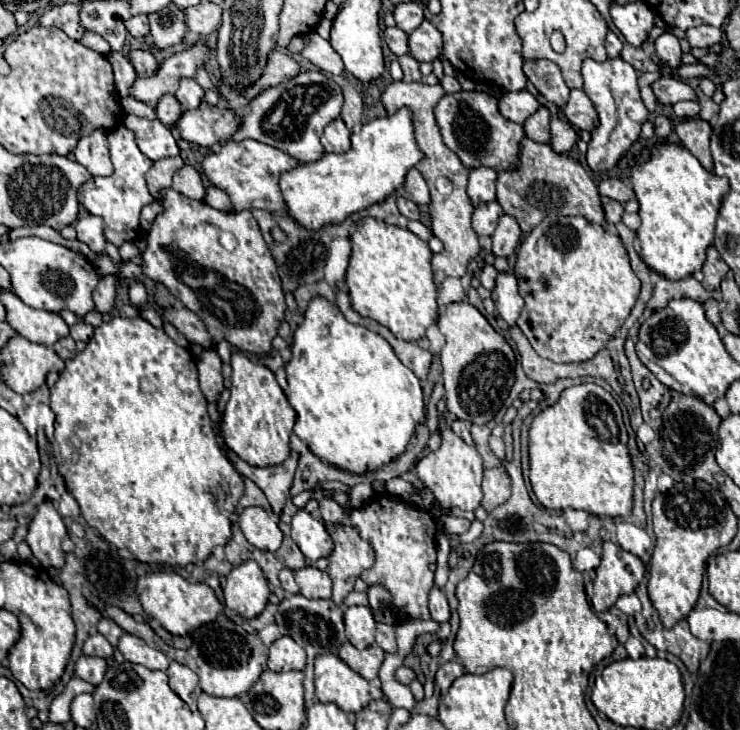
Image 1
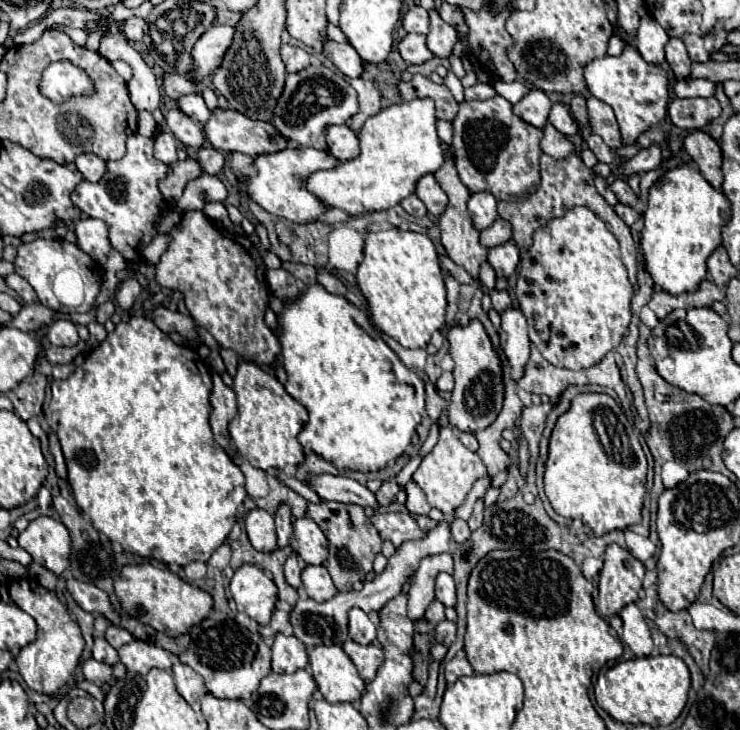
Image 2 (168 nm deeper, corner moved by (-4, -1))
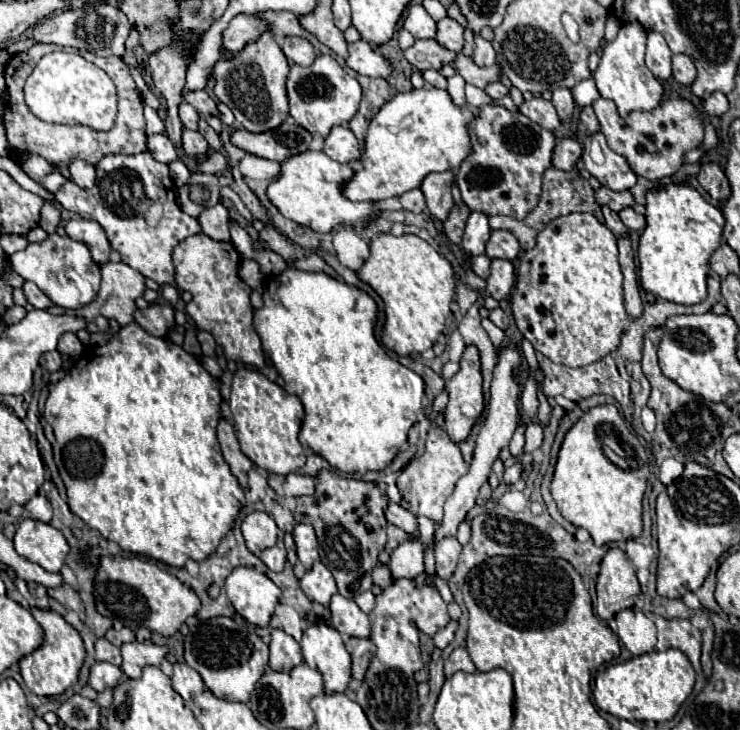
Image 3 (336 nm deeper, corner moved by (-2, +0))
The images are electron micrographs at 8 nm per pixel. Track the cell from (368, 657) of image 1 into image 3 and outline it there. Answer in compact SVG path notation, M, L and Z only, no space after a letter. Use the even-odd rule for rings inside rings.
M343 636L345 638L345 646L347 652L351 654L353 666L351 666L351 674L355 680L361 680L365 676L365 670L373 658L373 642L369 638L351 638L351 636Z

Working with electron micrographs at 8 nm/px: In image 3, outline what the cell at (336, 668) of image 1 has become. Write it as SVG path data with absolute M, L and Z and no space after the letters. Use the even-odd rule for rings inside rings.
M311 624L301 638L305 664L323 674L325 692L343 692L351 680L351 656L345 650L341 634L327 624Z

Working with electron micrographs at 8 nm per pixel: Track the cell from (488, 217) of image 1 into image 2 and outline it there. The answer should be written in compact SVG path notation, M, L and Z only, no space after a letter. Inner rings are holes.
M497 217L497 219L493 221L493 225L489 225L487 229L483 229L481 235L479 235L479 239L481 239L481 243L483 243L485 247L501 245L501 243L505 243L509 237L511 237L511 223L507 223L507 221L501 219L501 217Z

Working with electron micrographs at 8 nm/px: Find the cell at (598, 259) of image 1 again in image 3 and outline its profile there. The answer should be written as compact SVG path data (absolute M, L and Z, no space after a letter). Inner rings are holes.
M567 214L561 218L555 218L553 222L549 222L541 234L537 236L537 244L531 250L525 250L519 254L519 266L517 266L517 284L515 290L511 294L511 310L517 322L517 328L521 330L521 334L533 342L535 350L539 350L541 354L545 354L549 360L557 362L557 364L565 364L565 366L587 366L591 362L601 360L603 356L607 356L609 352L613 352L619 346L619 338L627 326L627 312L625 312L625 304L623 304L623 274L619 270L619 262L617 262L617 238L613 238L613 232L601 224L593 214Z

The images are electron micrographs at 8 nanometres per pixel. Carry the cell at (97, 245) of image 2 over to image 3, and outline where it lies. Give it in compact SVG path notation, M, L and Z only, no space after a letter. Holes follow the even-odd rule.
M73 218L73 220L67 222L65 232L67 232L69 238L87 244L91 254L93 254L93 260L97 264L107 264L109 262L111 246L109 246L109 240L105 236L105 230L97 222L83 220L83 218Z

